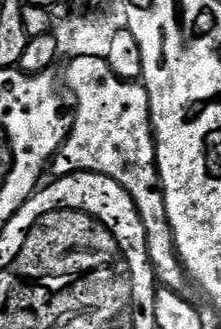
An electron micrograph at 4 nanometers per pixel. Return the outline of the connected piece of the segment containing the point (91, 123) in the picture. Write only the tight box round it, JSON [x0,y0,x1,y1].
[52,56,188,295]

